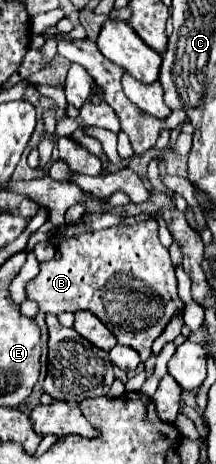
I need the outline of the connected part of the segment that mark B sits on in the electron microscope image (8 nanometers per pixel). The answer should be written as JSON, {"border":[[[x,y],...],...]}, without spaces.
{"border":[[[142,220],[132,226],[112,226],[100,232],[86,232],[78,238],[66,240],[58,248],[62,252],[60,260],[50,260],[40,264],[40,274],[28,284],[28,298],[38,302],[40,312],[60,314],[60,312],[80,312],[88,310],[118,338],[118,344],[130,346],[140,354],[140,360],[150,358],[152,342],[164,332],[168,322],[184,312],[184,302],[176,290],[174,266],[170,252],[158,240],[158,222]]]}

